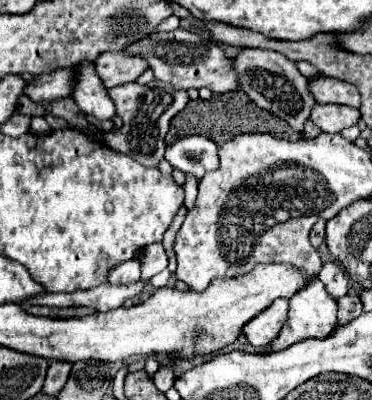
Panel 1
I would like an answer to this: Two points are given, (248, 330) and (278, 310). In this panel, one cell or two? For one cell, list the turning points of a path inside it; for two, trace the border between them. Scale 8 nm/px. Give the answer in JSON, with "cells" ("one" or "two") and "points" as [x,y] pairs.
{"cells":"one","points":[[263,321]]}

